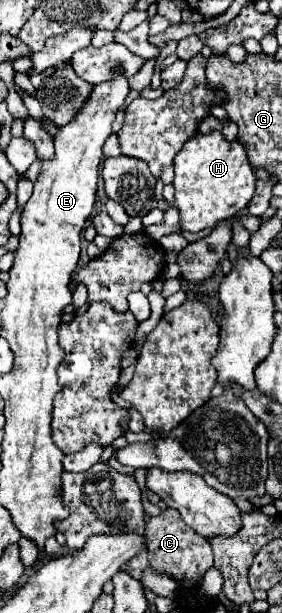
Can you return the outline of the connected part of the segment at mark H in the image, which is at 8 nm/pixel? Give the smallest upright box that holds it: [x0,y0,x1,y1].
[174,133,256,233]

